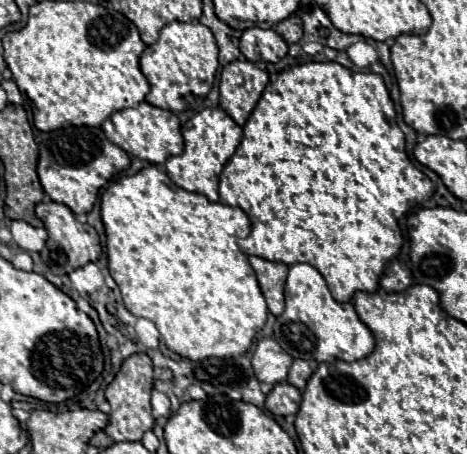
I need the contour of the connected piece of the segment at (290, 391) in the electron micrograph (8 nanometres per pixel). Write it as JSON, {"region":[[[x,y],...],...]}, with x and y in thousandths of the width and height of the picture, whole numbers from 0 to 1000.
{"region":[[[593,844],[567,879],[567,901],[585,914],[632,914],[640,905],[645,861],[623,844]]]}

